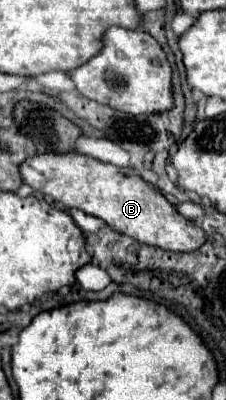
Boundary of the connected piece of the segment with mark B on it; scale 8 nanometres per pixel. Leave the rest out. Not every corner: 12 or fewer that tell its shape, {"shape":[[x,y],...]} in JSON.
{"shape":[[44,153],[22,181],[138,243],[194,251],[204,231],[142,177]]}

